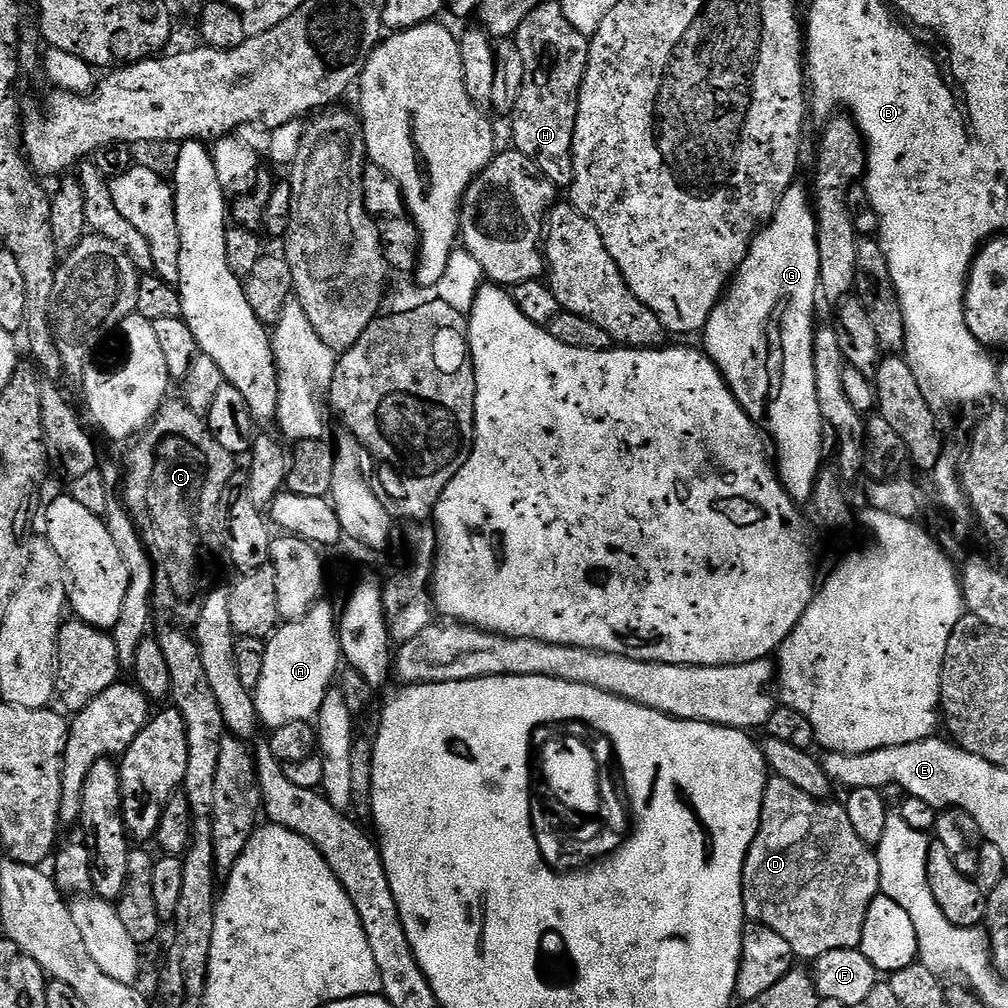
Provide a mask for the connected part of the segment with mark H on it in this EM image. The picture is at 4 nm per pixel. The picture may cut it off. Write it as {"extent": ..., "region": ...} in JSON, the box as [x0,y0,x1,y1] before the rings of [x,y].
{"extent":[510,2,589,189],"region":[[[546,2],[526,14],[514,39],[524,63],[522,94],[518,106],[510,113],[515,151],[533,160],[557,189],[571,189],[574,126],[578,118],[580,87],[588,65],[589,37],[570,26],[570,18],[566,18],[559,2]]]}

